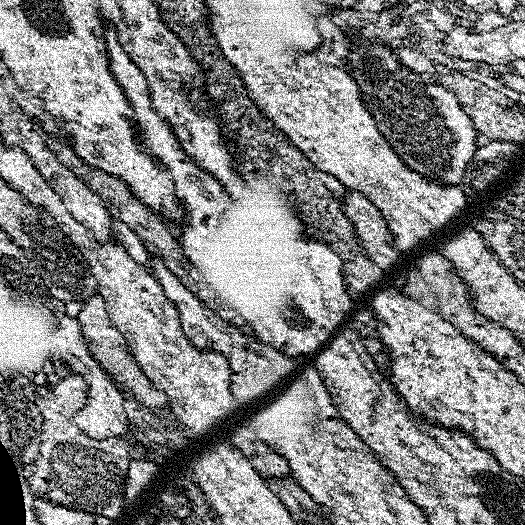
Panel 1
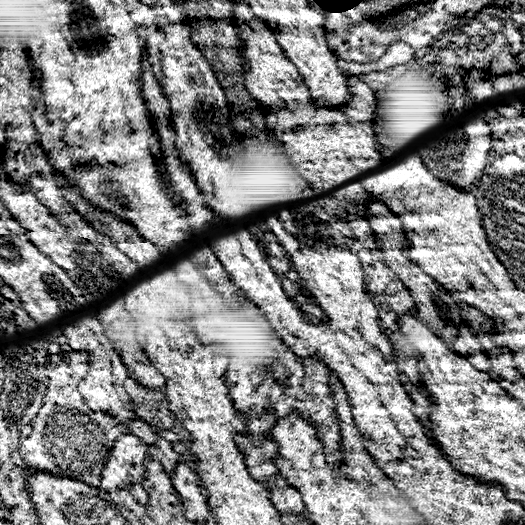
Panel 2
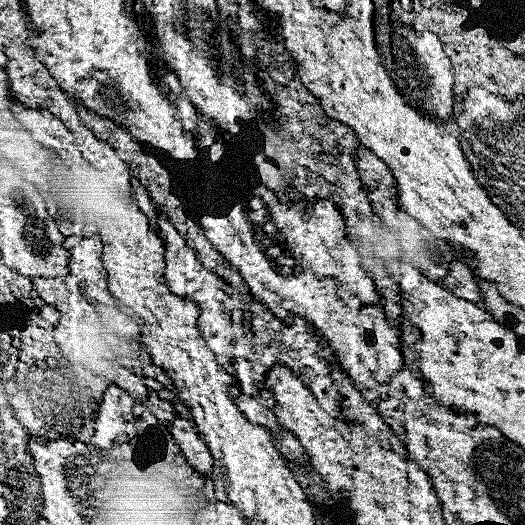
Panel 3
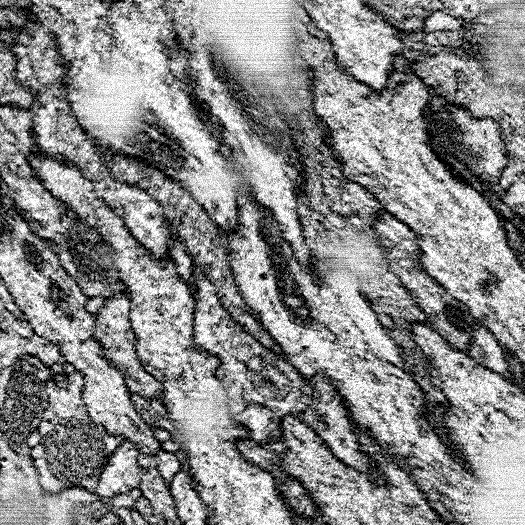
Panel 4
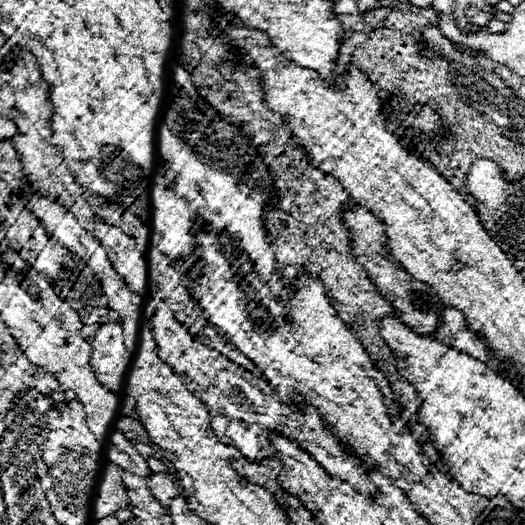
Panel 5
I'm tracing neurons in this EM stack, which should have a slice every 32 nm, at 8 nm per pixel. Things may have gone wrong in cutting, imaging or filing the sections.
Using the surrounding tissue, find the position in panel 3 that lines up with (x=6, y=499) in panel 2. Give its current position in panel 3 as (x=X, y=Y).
(x=3, y=463)

